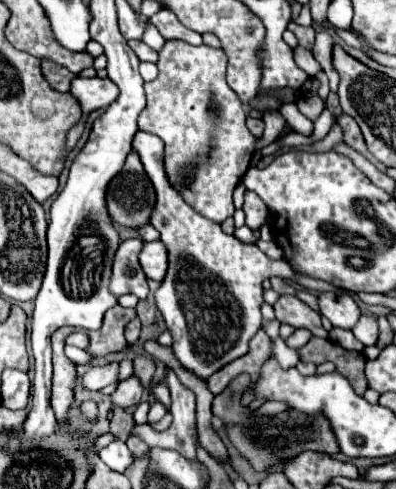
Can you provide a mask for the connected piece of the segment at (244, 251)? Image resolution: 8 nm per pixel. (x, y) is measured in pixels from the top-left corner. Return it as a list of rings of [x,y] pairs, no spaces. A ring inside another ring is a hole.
[[[138,131],[132,141],[142,165],[156,187],[156,211],[150,223],[160,231],[160,239],[168,247],[168,273],[156,291],[156,305],[172,333],[172,349],[182,365],[208,365],[208,377],[226,363],[248,353],[248,341],[262,325],[262,281],[270,277],[294,279],[312,291],[337,294],[344,289],[310,277],[298,277],[284,259],[268,259],[256,245],[240,243],[234,235],[226,235],[220,223],[196,213],[166,179],[162,157],[164,143],[160,137]]]

